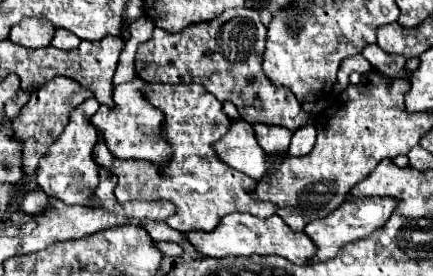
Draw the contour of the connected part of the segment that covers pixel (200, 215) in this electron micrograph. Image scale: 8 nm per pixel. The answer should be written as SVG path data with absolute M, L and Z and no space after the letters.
M146 84L142 94L154 108L164 114L162 138L172 146L172 158L162 166L146 160L120 160L112 156L102 134L98 132L98 142L92 154L100 168L112 172L118 178L114 188L118 202L168 200L176 206L176 214L170 216L166 224L180 232L190 232L194 228L214 230L216 224L232 212L246 212L258 218L268 218L270 204L254 200L250 194L257 181L220 162L212 150L214 140L220 140L230 128L230 120L222 112L222 102L218 102L198 84Z

